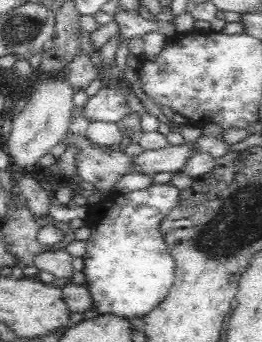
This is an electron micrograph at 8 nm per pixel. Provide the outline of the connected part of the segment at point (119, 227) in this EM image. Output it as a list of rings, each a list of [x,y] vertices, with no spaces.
[[[170,183],[153,184],[145,189],[115,193],[103,205],[101,217],[91,225],[84,255],[87,289],[101,315],[113,314],[131,321],[146,317],[160,307],[174,282],[176,263],[160,225],[177,207],[180,189]]]

